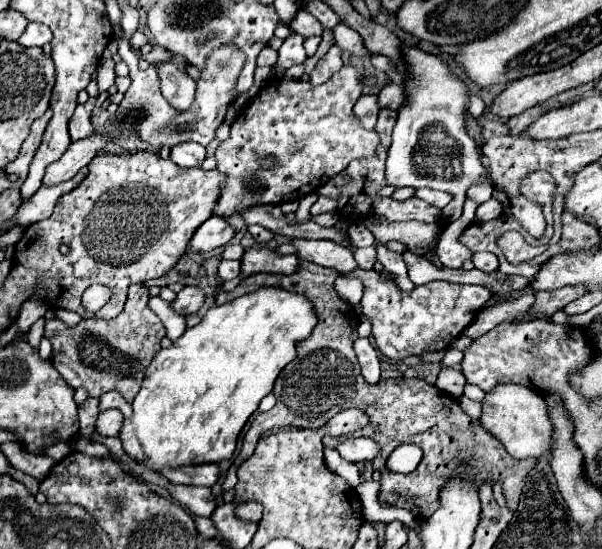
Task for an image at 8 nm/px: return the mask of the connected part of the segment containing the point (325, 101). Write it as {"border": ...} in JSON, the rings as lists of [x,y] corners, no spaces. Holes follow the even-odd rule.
{"border":[[[345,64],[321,86],[301,80],[267,82],[247,104],[245,112],[239,112],[239,118],[231,126],[231,138],[221,142],[215,152],[217,170],[227,180],[213,216],[231,218],[249,206],[299,200],[341,174],[351,160],[375,156],[379,134],[365,130],[353,114],[353,104],[361,92],[361,74],[353,64]],[[261,158],[275,158],[277,164],[263,168]]]}

